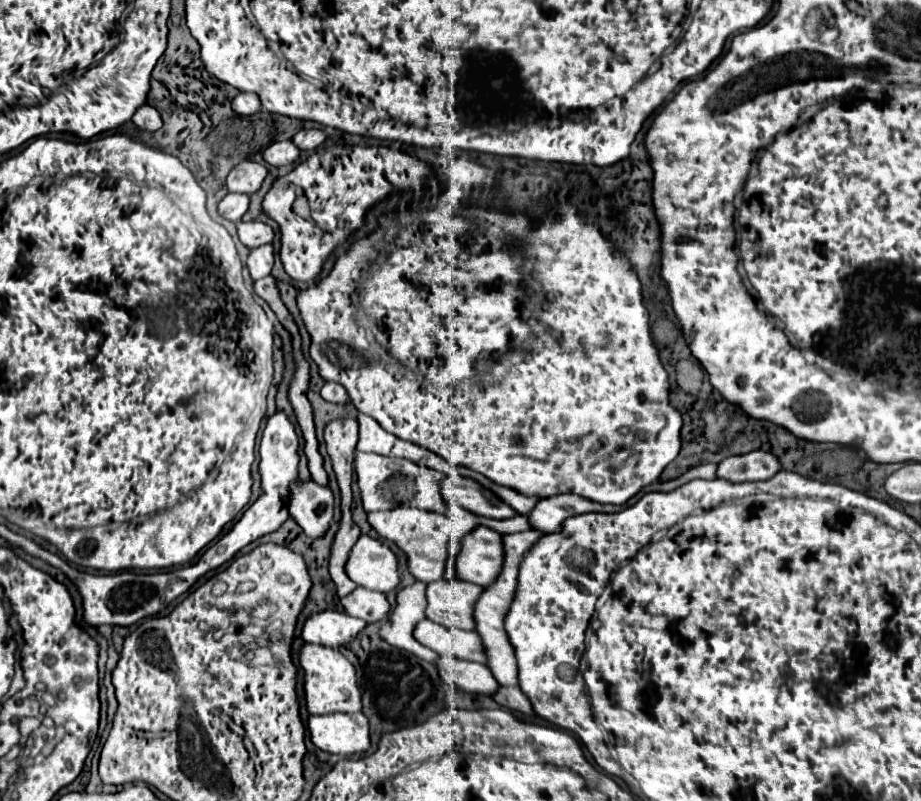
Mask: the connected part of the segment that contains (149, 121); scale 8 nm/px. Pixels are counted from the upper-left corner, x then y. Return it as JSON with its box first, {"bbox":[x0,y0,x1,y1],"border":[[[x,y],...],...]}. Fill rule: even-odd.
{"bbox":[132,103,162,133],"border":[[[144,103],[142,107],[138,107],[138,111],[134,113],[132,121],[134,121],[140,129],[150,131],[150,133],[154,133],[154,131],[158,131],[158,129],[162,127],[162,117],[160,117],[160,113],[158,113],[152,105],[148,105],[148,103]]]}

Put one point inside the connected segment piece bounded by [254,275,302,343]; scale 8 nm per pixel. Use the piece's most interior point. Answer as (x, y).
(267, 289)

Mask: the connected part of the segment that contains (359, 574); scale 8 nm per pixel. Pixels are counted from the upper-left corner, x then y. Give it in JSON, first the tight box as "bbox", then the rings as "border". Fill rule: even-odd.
{"bbox":[346,535,402,593],"border":[[[362,535],[352,547],[346,573],[360,587],[380,593],[390,593],[402,583],[396,553],[380,539],[368,535]]]}

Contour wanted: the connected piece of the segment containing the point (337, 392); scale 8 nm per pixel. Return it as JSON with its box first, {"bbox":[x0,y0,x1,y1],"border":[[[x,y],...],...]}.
{"bbox":[320,382,349,404],"border":[[[327,382],[320,391],[321,396],[331,403],[344,404],[349,400],[349,396],[340,384]]]}

